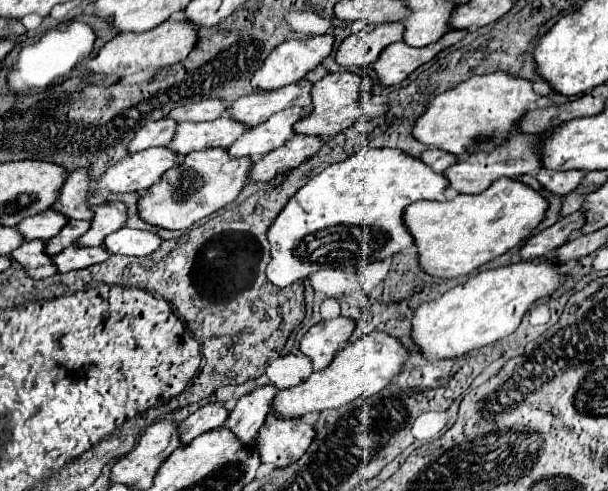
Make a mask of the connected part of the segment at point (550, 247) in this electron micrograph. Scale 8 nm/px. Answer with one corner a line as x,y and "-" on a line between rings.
584,209
578,215
568,215
562,217
558,223
554,223
552,227
532,235
526,245
520,249
520,257
522,259
532,259
532,257
544,257
550,255
554,249
558,249
560,245
564,245
570,235
578,229
582,229
582,225
586,223
584,219

